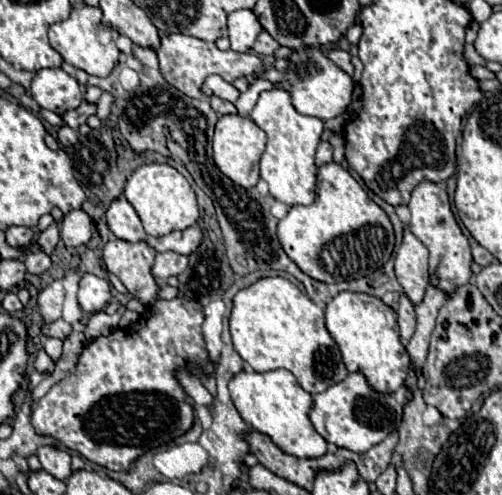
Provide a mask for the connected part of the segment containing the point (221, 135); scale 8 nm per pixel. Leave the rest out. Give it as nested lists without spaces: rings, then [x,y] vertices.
[[[234,113],[234,115],[222,115],[218,119],[214,133],[214,163],[226,177],[230,177],[240,187],[244,189],[254,187],[256,181],[260,179],[258,161],[260,155],[264,153],[264,147],[266,147],[266,133],[250,117],[240,117],[238,113]]]

